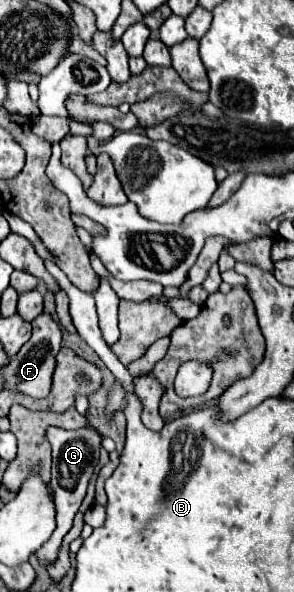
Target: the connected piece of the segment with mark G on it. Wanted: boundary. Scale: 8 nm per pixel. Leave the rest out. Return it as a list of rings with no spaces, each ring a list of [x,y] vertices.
[[[53,426],[51,430],[47,430],[47,438],[51,442],[53,448],[53,476],[51,476],[51,488],[55,492],[55,508],[57,508],[57,528],[53,532],[53,536],[37,550],[37,558],[43,566],[47,566],[49,562],[53,562],[57,558],[59,546],[63,536],[69,532],[71,524],[73,524],[73,516],[79,510],[85,492],[87,492],[87,484],[89,478],[95,472],[95,466],[99,462],[99,432],[97,430],[73,430],[67,434],[53,434]]]

